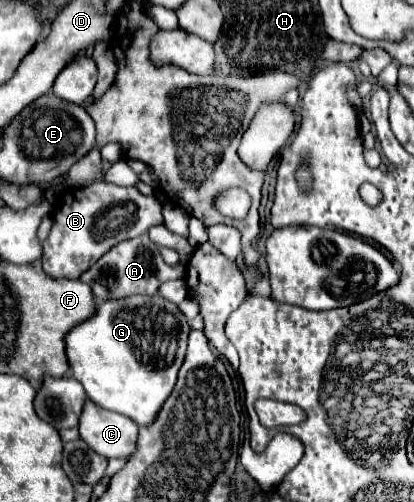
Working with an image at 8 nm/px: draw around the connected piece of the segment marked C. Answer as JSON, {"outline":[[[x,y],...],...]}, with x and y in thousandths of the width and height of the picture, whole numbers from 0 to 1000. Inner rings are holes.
{"outline":[[[210,797],[191,829],[191,865],[196,873],[254,912],[316,908],[326,896],[336,849],[297,825],[263,821],[229,801]]]}

